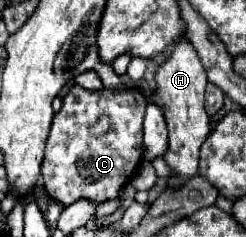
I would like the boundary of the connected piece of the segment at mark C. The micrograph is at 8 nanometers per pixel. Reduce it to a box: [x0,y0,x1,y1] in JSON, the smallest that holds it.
[41,85,147,205]

